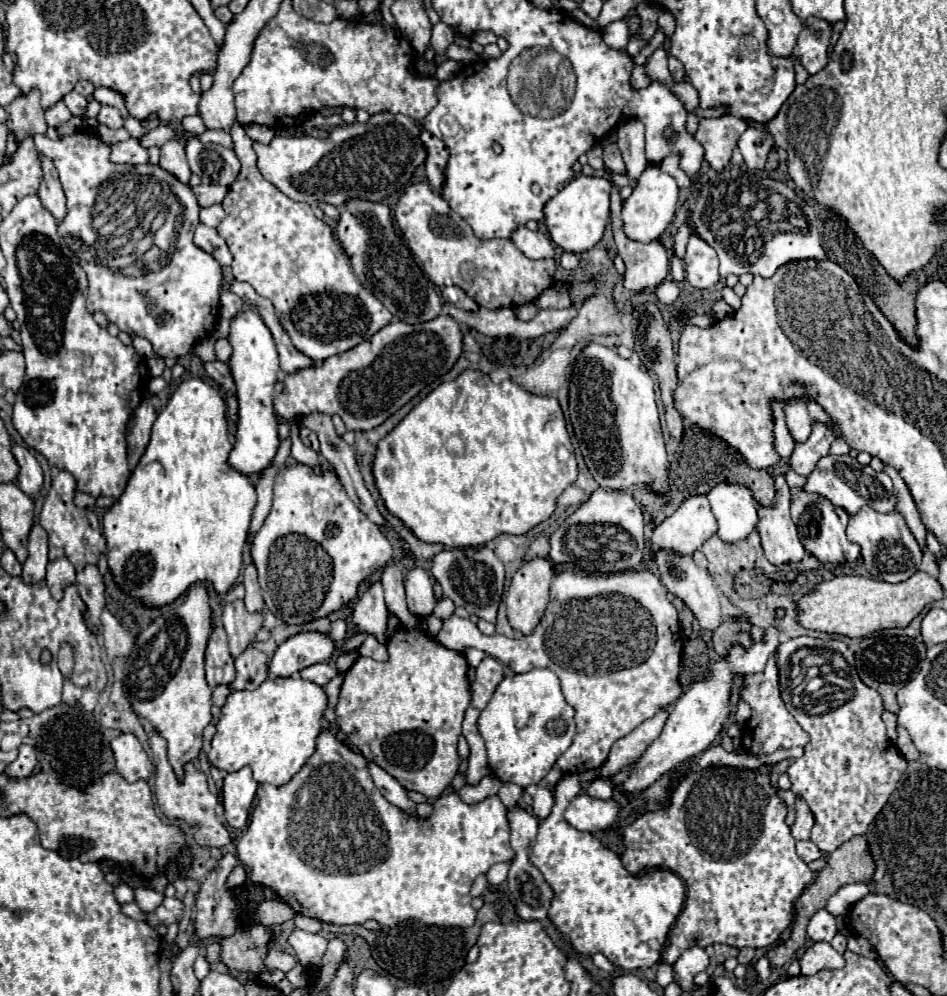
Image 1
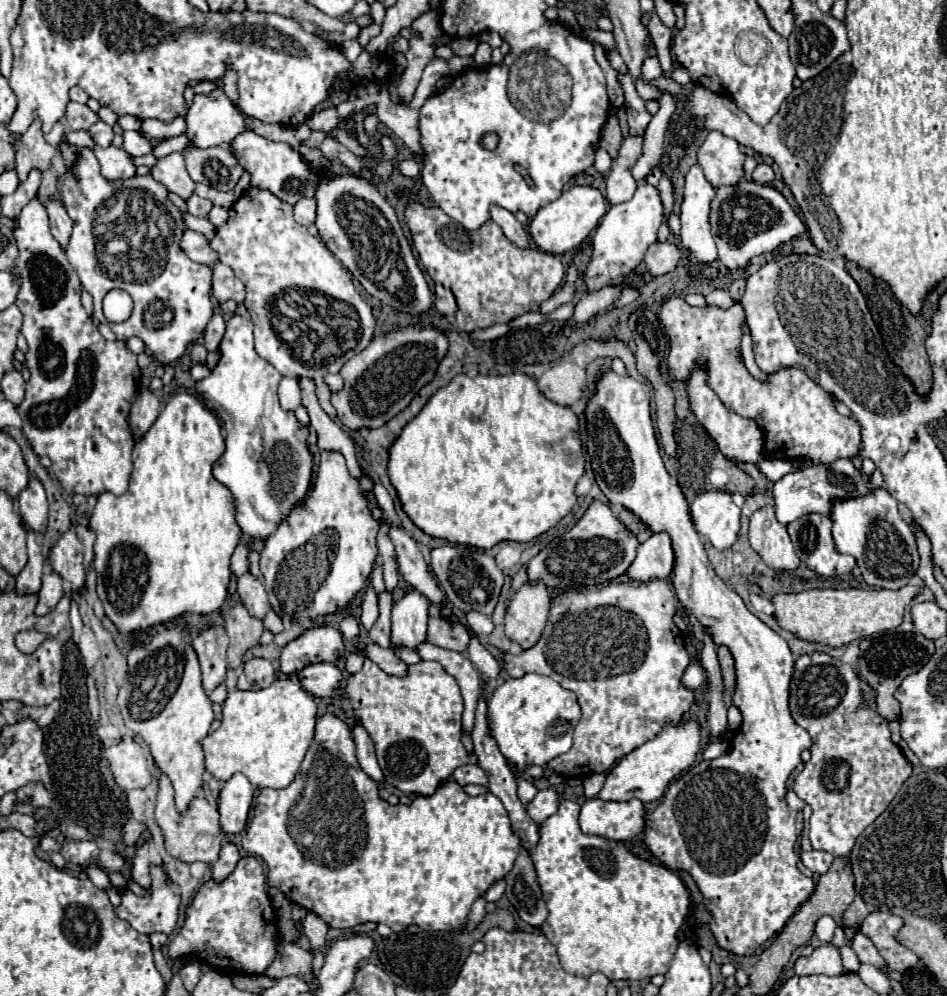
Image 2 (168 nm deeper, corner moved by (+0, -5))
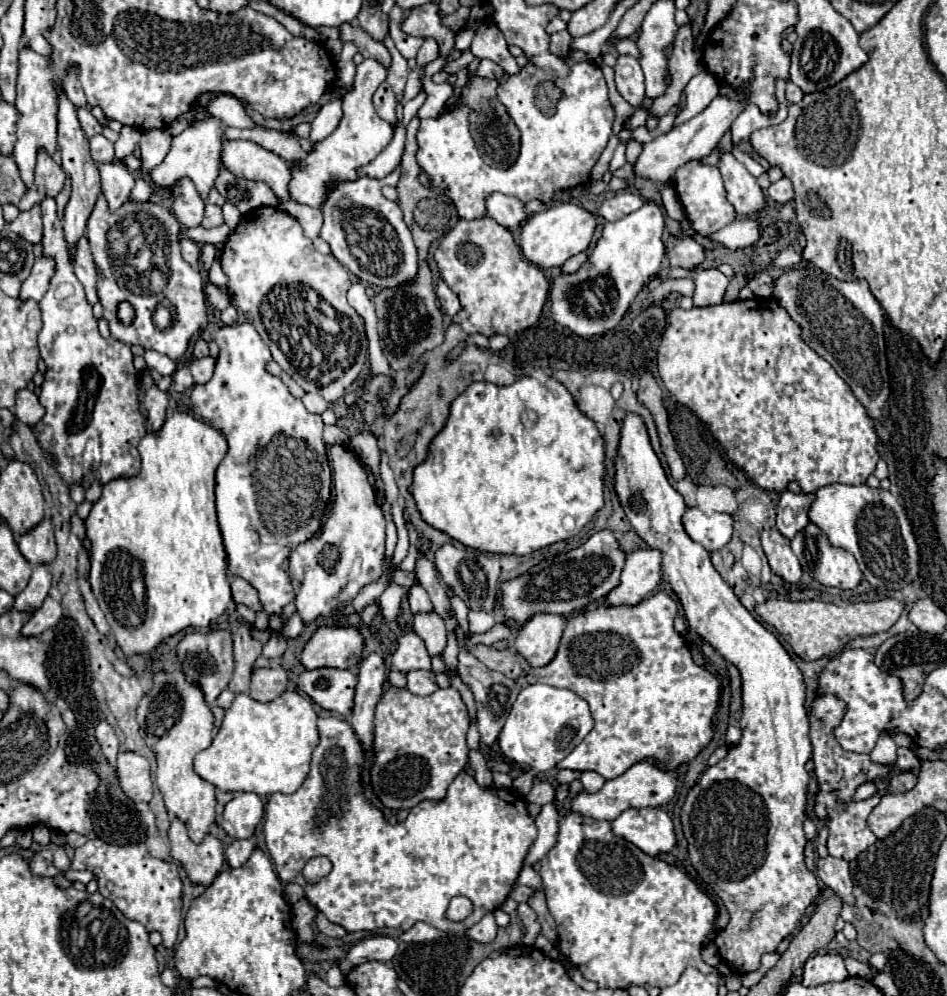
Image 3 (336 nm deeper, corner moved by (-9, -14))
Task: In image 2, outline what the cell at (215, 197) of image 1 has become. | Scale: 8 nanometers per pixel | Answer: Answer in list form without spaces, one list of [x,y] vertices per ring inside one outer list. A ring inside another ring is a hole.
[[[192,195],[190,199],[186,199],[186,207],[188,207],[188,211],[190,211],[192,215],[196,215],[196,217],[206,217],[206,215],[210,213],[210,209],[212,209],[212,201],[200,199],[198,195]]]

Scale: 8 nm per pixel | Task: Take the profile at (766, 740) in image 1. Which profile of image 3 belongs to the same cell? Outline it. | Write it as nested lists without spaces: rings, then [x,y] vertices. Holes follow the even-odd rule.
[[[627,414],[623,420],[615,468],[615,490],[621,506],[631,526],[649,544],[649,548],[657,548],[663,554],[663,572],[683,606],[689,628],[709,642],[727,662],[737,666],[743,678],[743,716],[739,720],[739,726],[743,728],[741,740],[729,748],[723,760],[719,760],[715,766],[709,766],[699,782],[689,790],[681,810],[681,824],[689,842],[689,858],[693,868],[701,880],[725,902],[731,914],[731,922],[715,938],[719,956],[731,964],[737,974],[747,974],[761,966],[759,960],[765,952],[777,950],[779,942],[797,928],[807,906],[819,894],[817,878],[807,870],[803,860],[803,848],[807,844],[803,822],[809,786],[805,762],[813,754],[803,676],[781,642],[743,608],[731,586],[713,568],[709,552],[701,544],[693,542],[683,530],[681,516],[687,510],[685,500],[669,484],[665,470],[651,448],[645,424],[637,414]]]

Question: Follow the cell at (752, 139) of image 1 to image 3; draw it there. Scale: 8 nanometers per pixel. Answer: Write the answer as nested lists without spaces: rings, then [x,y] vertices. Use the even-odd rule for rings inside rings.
[[[781,178],[779,182],[771,184],[769,190],[767,190],[769,198],[773,198],[777,204],[787,204],[793,200],[793,186],[787,178]]]

